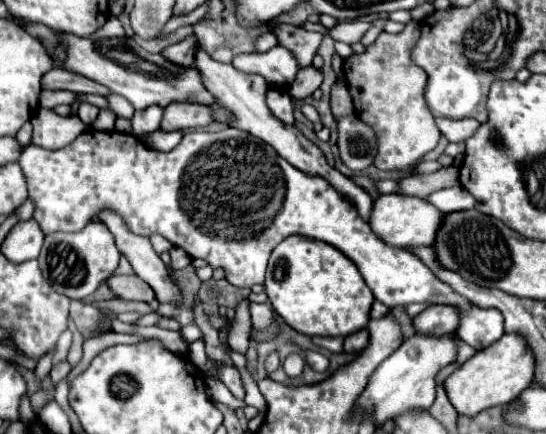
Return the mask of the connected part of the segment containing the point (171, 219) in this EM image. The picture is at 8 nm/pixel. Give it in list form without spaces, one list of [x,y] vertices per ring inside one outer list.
[[[228,127],[216,133],[192,131],[186,133],[182,143],[170,152],[148,149],[130,133],[102,133],[96,129],[86,129],[86,133],[80,133],[70,145],[58,151],[30,145],[22,151],[18,163],[28,183],[28,195],[36,201],[34,219],[38,221],[44,235],[52,231],[80,231],[96,217],[100,207],[112,207],[112,211],[120,211],[132,233],[144,237],[158,233],[172,245],[182,247],[192,259],[204,259],[212,269],[222,269],[228,283],[236,287],[252,287],[256,283],[264,285],[264,273],[272,249],[282,239],[298,233],[330,243],[346,257],[350,257],[362,273],[366,285],[372,289],[374,297],[386,307],[410,303],[456,303],[462,313],[456,333],[476,351],[486,349],[504,335],[504,317],[500,311],[480,309],[468,303],[468,299],[462,295],[456,295],[446,283],[440,283],[440,279],[436,279],[436,275],[432,275],[432,271],[416,255],[386,245],[382,239],[378,239],[370,225],[364,223],[356,211],[352,211],[352,203],[348,203],[348,199],[342,195],[336,195],[328,183],[296,171],[296,167],[282,159],[274,147],[240,129]]]

